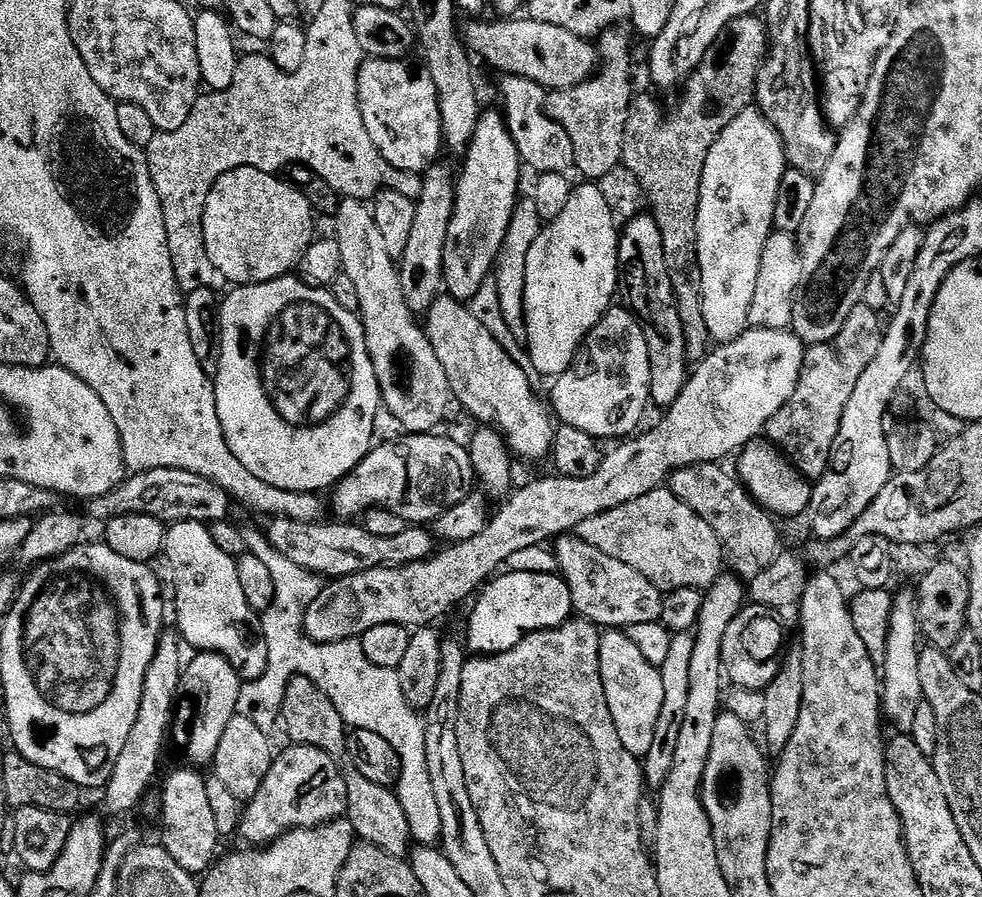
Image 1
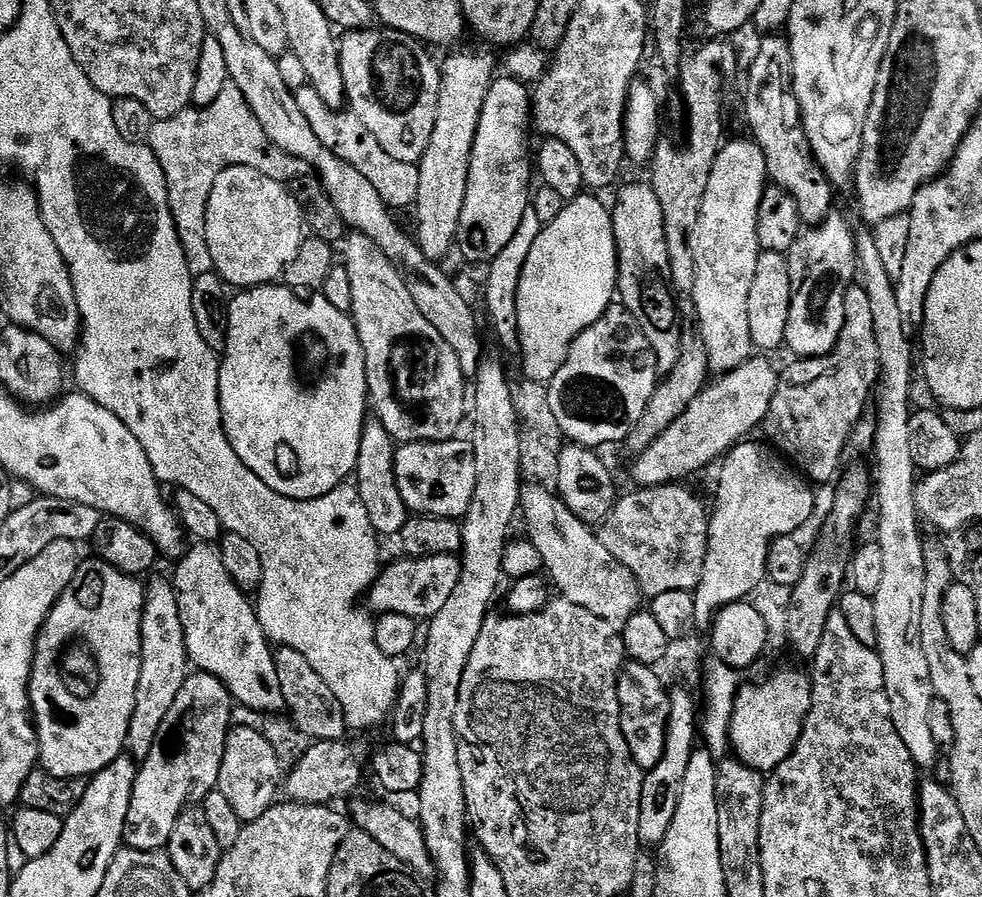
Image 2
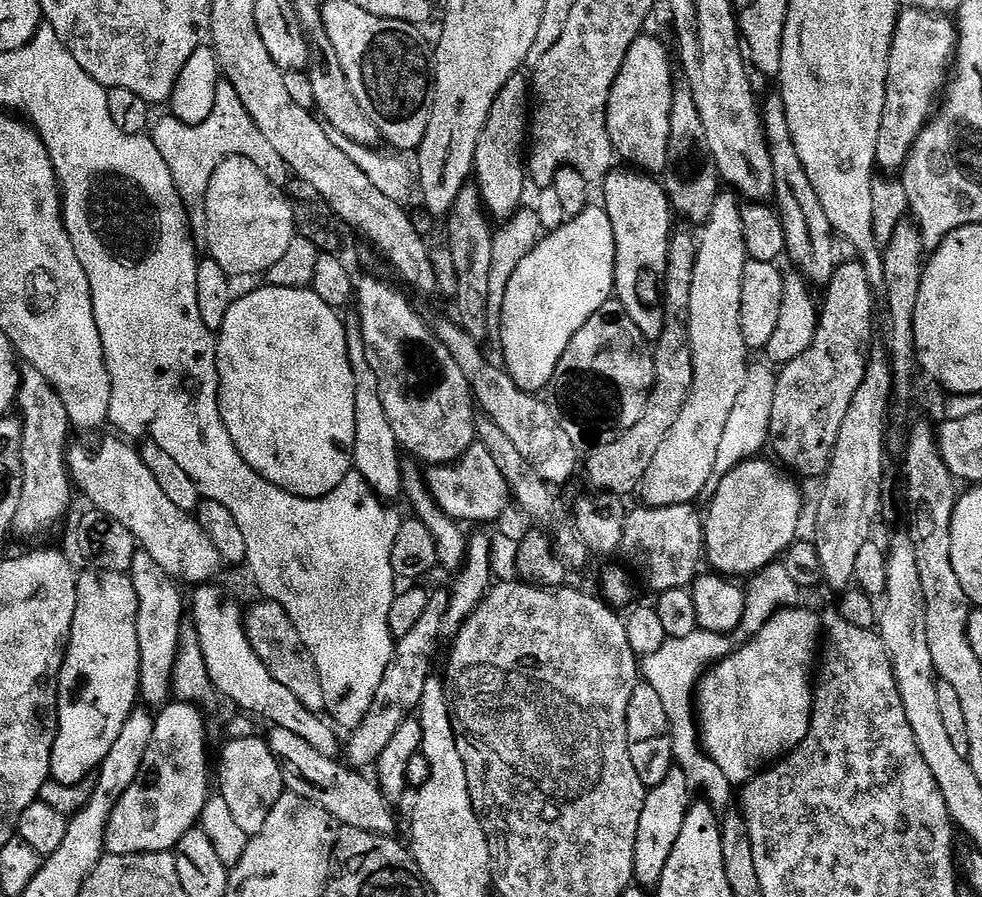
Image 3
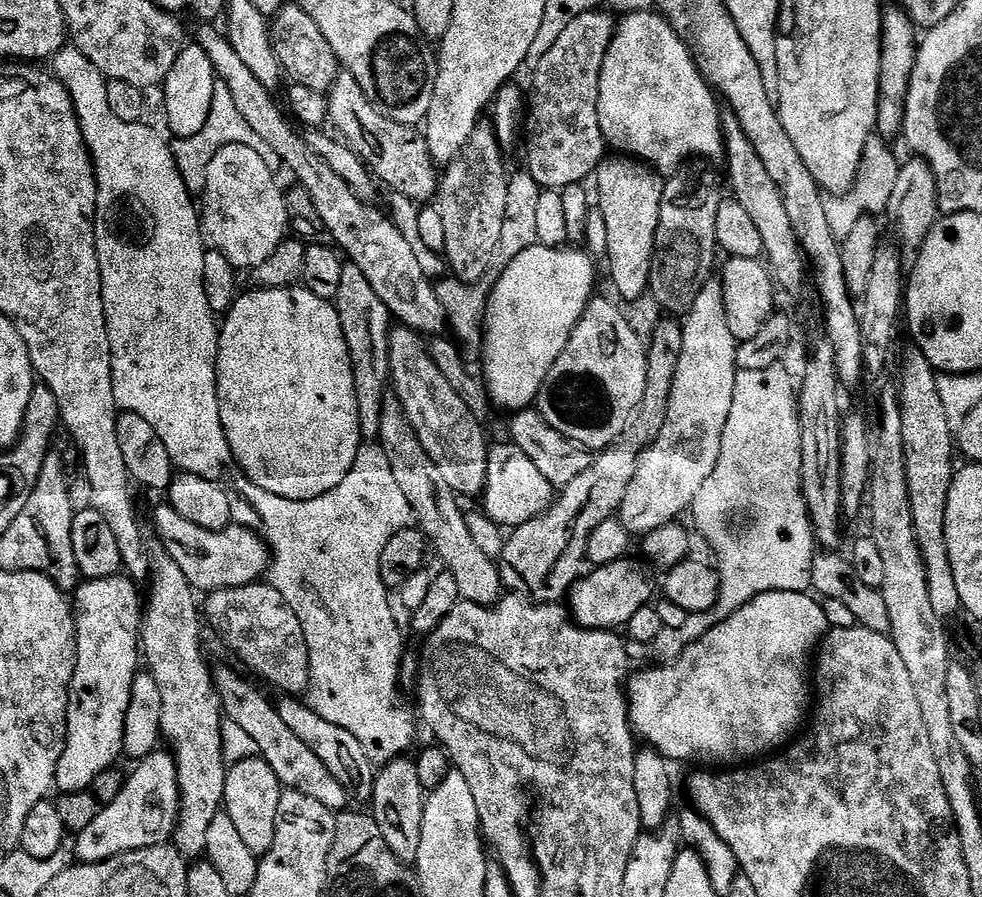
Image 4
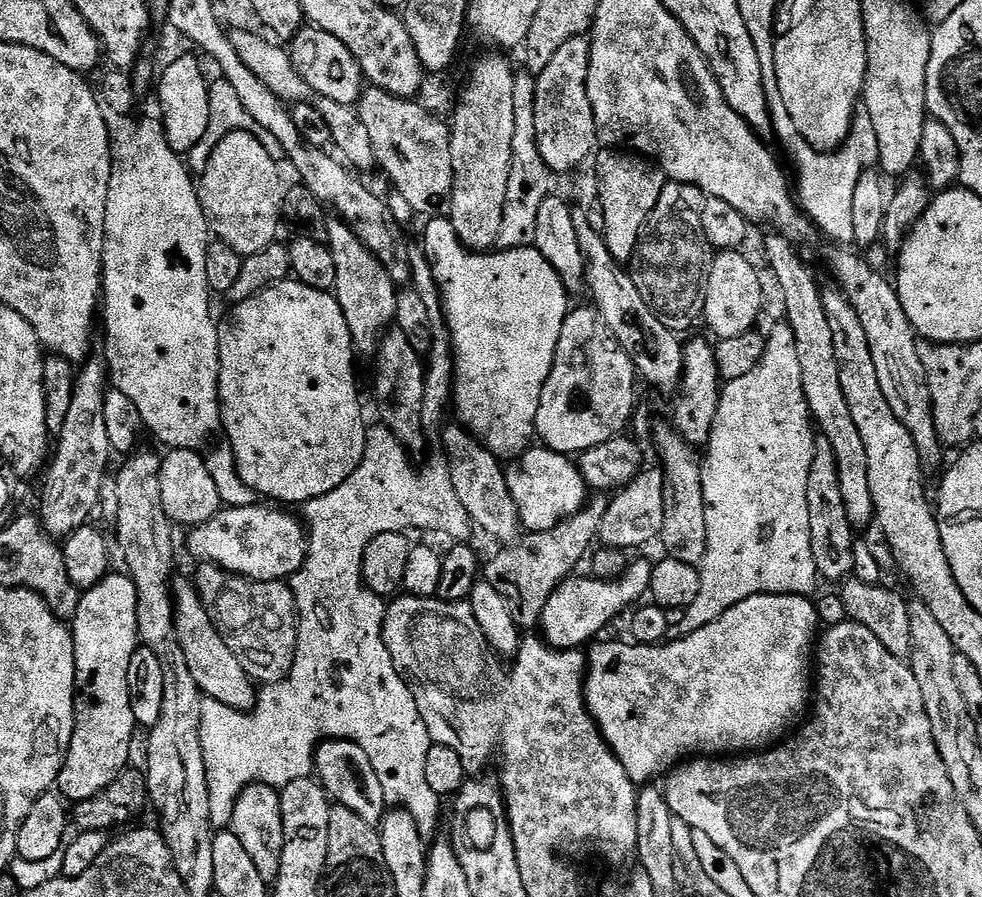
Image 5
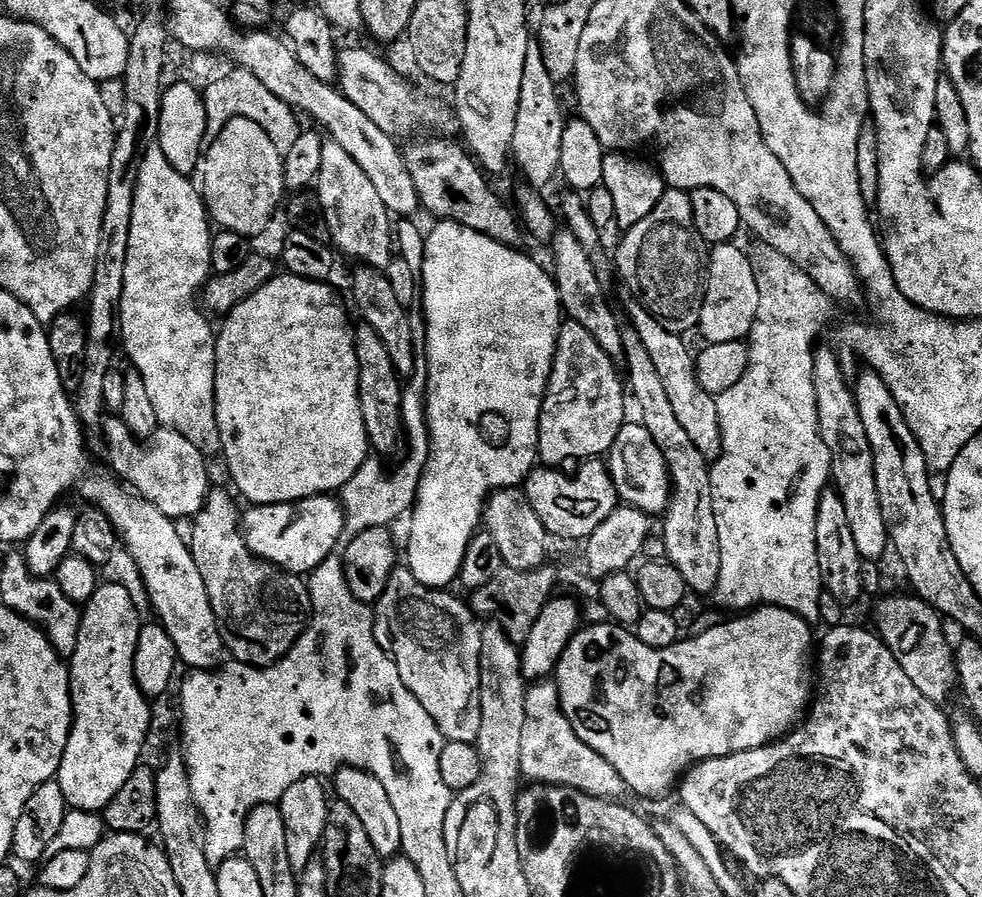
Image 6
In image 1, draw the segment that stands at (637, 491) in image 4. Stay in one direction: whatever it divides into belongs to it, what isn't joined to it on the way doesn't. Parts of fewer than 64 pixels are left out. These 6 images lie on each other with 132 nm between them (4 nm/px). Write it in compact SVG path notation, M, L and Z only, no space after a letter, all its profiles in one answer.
M755 106L738 114L738 118L734 118L734 122L722 130L718 142L714 142L706 158L702 172L702 190L698 198L696 253L698 266L702 270L702 316L706 318L706 330L710 330L710 338L717 345L734 342L750 327L750 302L754 302L758 266L762 266L762 250L774 231L774 202L788 167L784 143L778 130L774 130L774 126Z

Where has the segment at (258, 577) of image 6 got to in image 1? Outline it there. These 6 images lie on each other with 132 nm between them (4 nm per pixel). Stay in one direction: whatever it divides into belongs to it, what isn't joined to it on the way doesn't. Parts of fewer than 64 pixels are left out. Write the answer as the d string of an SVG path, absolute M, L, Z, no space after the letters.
M296 676L286 686L286 698L282 702L280 720L284 732L289 736L292 744L305 744L314 746L330 758L340 768L346 782L348 791L348 811L346 819L354 826L357 837L365 844L378 846L378 850L386 850L386 854L399 856L401 858L409 855L413 847L412 831L406 822L406 814L402 810L399 798L396 797L392 788L378 786L378 782L370 782L354 766L354 761L350 758L348 749L348 737L350 729L344 723L342 714L338 714L338 709L334 707L334 702L314 686L305 676Z

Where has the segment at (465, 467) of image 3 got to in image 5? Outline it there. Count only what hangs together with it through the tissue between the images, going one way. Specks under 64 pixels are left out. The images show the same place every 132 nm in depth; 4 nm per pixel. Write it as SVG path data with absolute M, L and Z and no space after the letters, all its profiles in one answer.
M532 446L519 459L507 465L510 494L518 506L520 523L529 533L557 528L566 518L585 507L590 496L589 486L579 467L568 460L571 459L565 453L552 452L543 446Z

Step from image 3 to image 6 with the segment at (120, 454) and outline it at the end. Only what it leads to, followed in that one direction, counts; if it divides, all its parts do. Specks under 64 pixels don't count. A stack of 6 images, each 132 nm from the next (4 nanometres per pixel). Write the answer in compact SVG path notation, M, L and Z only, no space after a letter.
M332 494L311 496L293 504L258 504L247 510L242 516L244 541L255 556L285 572L311 574L334 555L346 536L343 503Z

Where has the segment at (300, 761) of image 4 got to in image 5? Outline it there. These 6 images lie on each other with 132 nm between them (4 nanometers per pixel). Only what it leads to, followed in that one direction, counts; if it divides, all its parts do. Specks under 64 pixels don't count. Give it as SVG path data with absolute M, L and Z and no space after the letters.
M177 579L174 584L176 598L176 629L178 642L182 642L182 654L190 666L190 674L207 699L222 702L223 705L237 709L239 712L250 712L256 707L258 690L255 681L246 674L242 662L234 658L234 650L222 642L216 627L206 614L206 606L200 593L191 579Z

